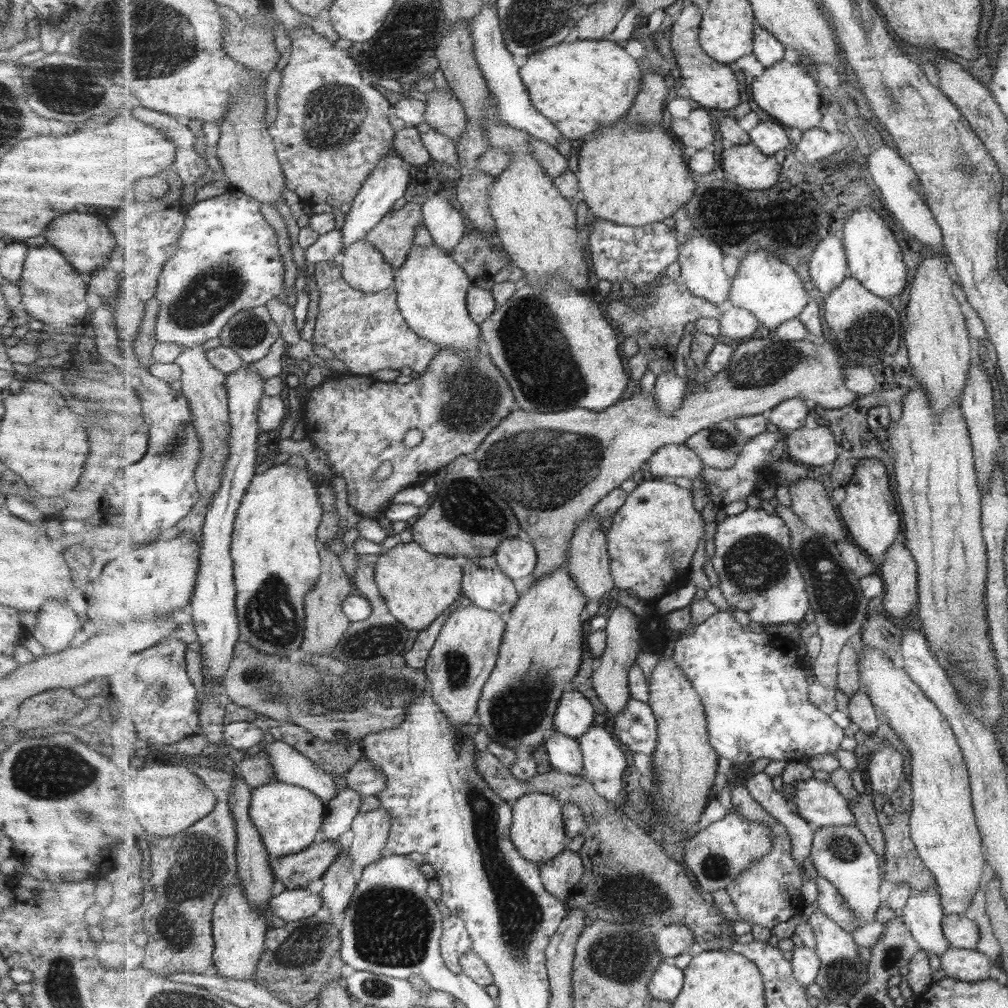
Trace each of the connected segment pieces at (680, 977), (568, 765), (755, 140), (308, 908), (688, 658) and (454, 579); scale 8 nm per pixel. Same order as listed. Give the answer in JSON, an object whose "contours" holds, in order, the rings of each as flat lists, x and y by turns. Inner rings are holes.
{"contours":[[[665,960,651,977,649,991,655,999,675,1002,682,993,685,981,686,971,673,964,672,961]],[[554,730,545,741,551,764,559,771,573,776,584,774,584,754,577,738]],[[777,120,760,121,748,133,752,143,767,155,777,154,791,144,788,128]],[[285,889,269,901,272,914,281,918,287,924,294,924,302,919,315,917,324,906,321,894,313,894,311,890]],[[725,609,717,612,715,616,697,625,691,632,687,632,684,636,675,643,675,650,673,653,673,660,675,664,687,674,687,678,691,680,691,684,695,686,695,690,701,696,703,704,706,706,706,715,708,722,708,731,710,734,710,743,715,747,719,756,729,759,733,764,750,765,755,762,757,758,769,758,769,760,787,759,790,761,807,761,812,756,819,754,836,754,841,748,841,742,846,737,843,734,843,728,837,726,831,716,823,712,818,706,815,706,810,700,810,684,807,682,807,668,805,660,799,655,799,645,789,640,785,636,771,635,767,632,753,632,749,627,743,627,735,618,731,611]],[[417,542,398,544,380,555,375,568,375,580,393,616,407,628,427,630,463,596,463,566,454,557,433,554]]]}

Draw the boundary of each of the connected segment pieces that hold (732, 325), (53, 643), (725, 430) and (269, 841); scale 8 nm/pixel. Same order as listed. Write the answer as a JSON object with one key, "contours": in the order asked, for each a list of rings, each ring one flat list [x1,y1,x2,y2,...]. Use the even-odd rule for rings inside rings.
{"contours":[[[729,304,719,318,719,326,721,326,720,339,727,341,751,339,751,336,757,332,757,328,761,325,757,316,747,308]],[[47,600,30,632,31,638,43,646,47,655,61,652,69,646,75,630,79,628,79,620,67,606,53,604,55,600]],[[727,420,701,430,686,443,686,446,699,454,705,466,728,470,735,466,748,440,732,420]],[[277,780,274,783,252,787,249,810,271,858,277,858,299,854,318,841,328,807,323,799,311,790]]]}

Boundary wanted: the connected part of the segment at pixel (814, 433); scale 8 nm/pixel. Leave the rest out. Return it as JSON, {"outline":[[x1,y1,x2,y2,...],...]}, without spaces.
{"outline":[[827,426,799,428,788,434,786,454,802,466,830,468,838,460,841,447]]}

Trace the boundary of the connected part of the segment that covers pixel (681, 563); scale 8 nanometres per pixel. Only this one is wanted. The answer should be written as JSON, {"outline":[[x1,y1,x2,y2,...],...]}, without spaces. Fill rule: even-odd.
{"outline":[[654,478,652,480,639,481,638,486,630,492,625,504,619,509,619,511,617,511,617,513,615,513,611,526,607,532,608,551,610,553,610,568,616,582,617,589,626,590,631,596,637,596,639,600,642,600,644,603,649,605,653,601,657,601,659,598,665,596,665,594,669,594,671,590,675,590,675,585,678,583,684,583,687,581,694,555,698,550,698,545,700,544,701,539,705,536,705,520,703,520,701,512,695,508,695,498,691,489,685,490,685,488,677,486,677,484,673,484,672,480,669,479]]}

